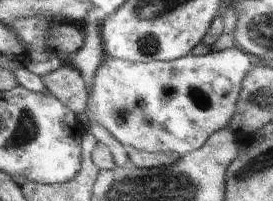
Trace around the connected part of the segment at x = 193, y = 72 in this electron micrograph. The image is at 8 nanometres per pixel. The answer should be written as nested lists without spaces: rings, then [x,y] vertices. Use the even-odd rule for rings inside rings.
[[[237,46],[225,49],[222,51],[213,51],[207,53],[204,56],[185,55],[172,61],[151,61],[150,63],[134,63],[115,57],[106,56],[98,69],[95,72],[95,76],[90,80],[90,87],[88,88],[88,99],[86,106],[86,118],[89,123],[100,124],[105,130],[113,135],[122,145],[129,146],[133,149],[139,149],[140,151],[158,152],[165,151],[177,154],[179,156],[187,155],[190,152],[199,150],[208,140],[208,136],[213,131],[224,129],[228,122],[233,118],[237,108],[237,101],[240,98],[240,90],[242,80],[249,72],[249,68],[253,66],[255,62],[255,56],[249,56],[245,54]]]

